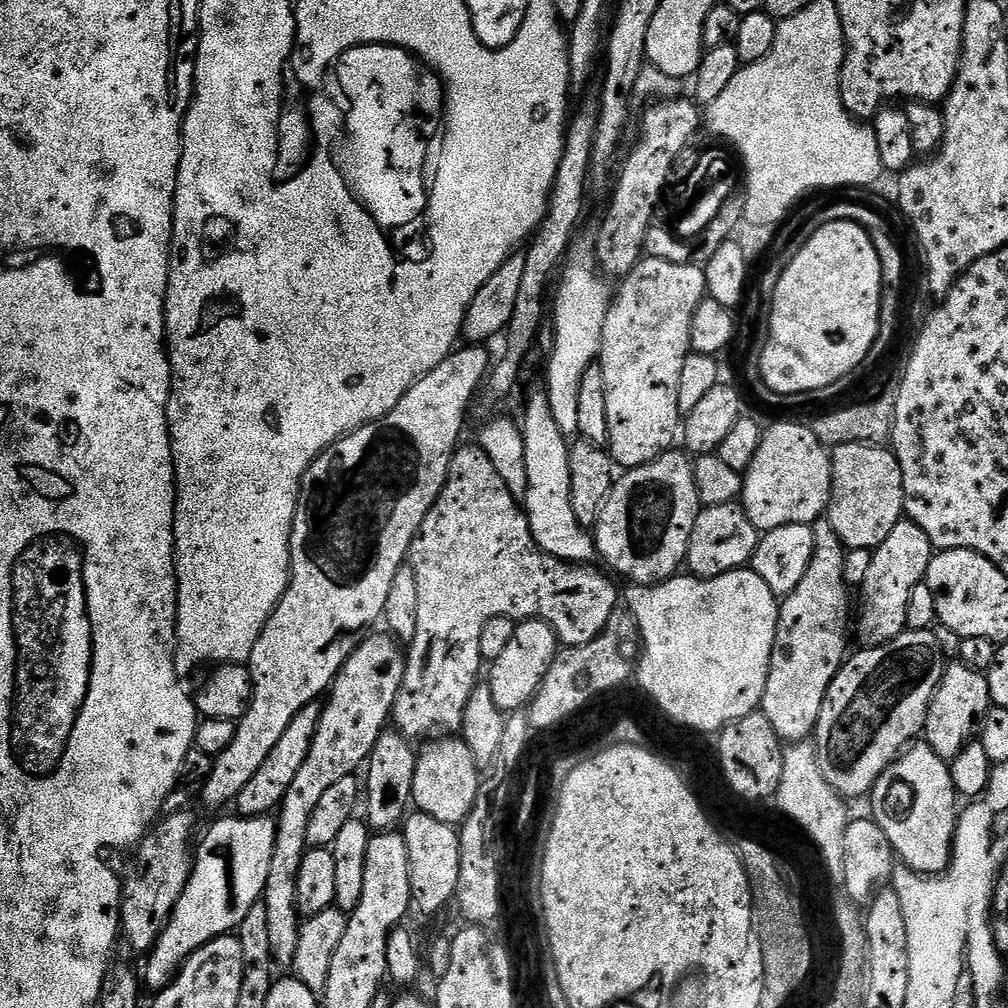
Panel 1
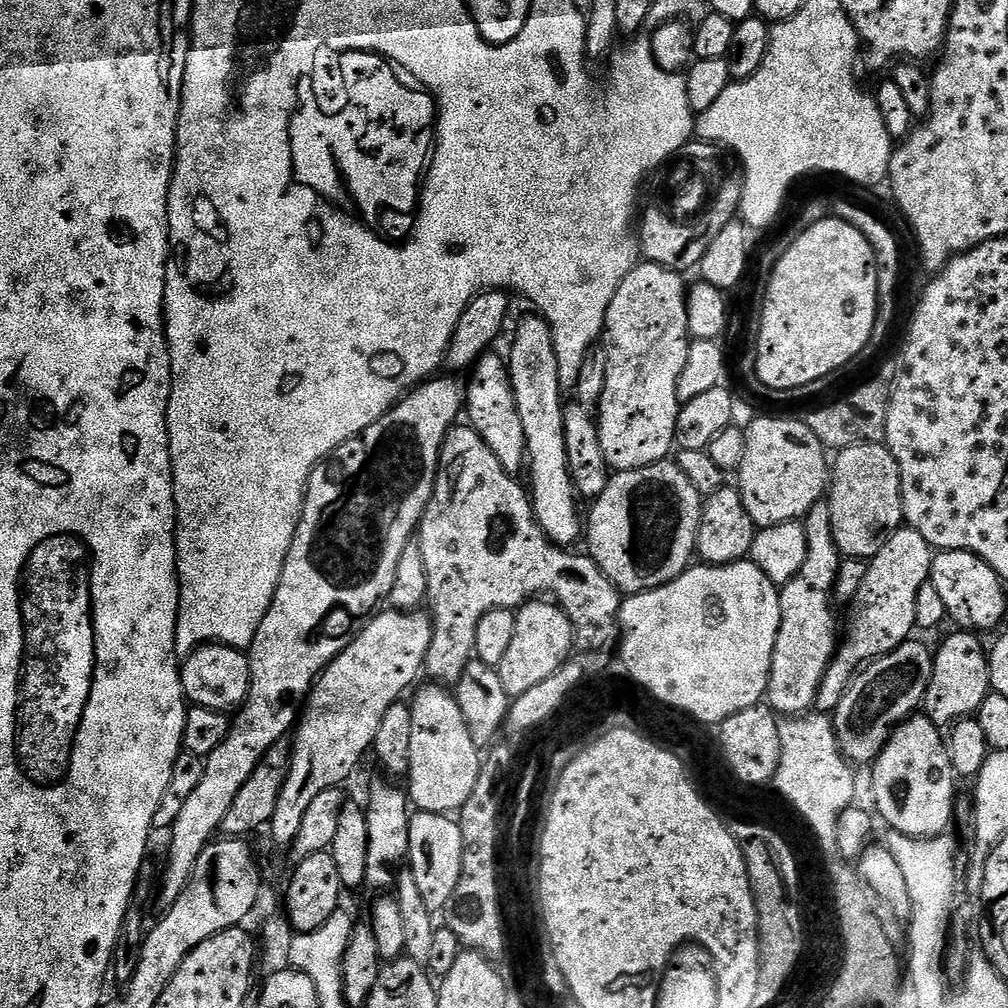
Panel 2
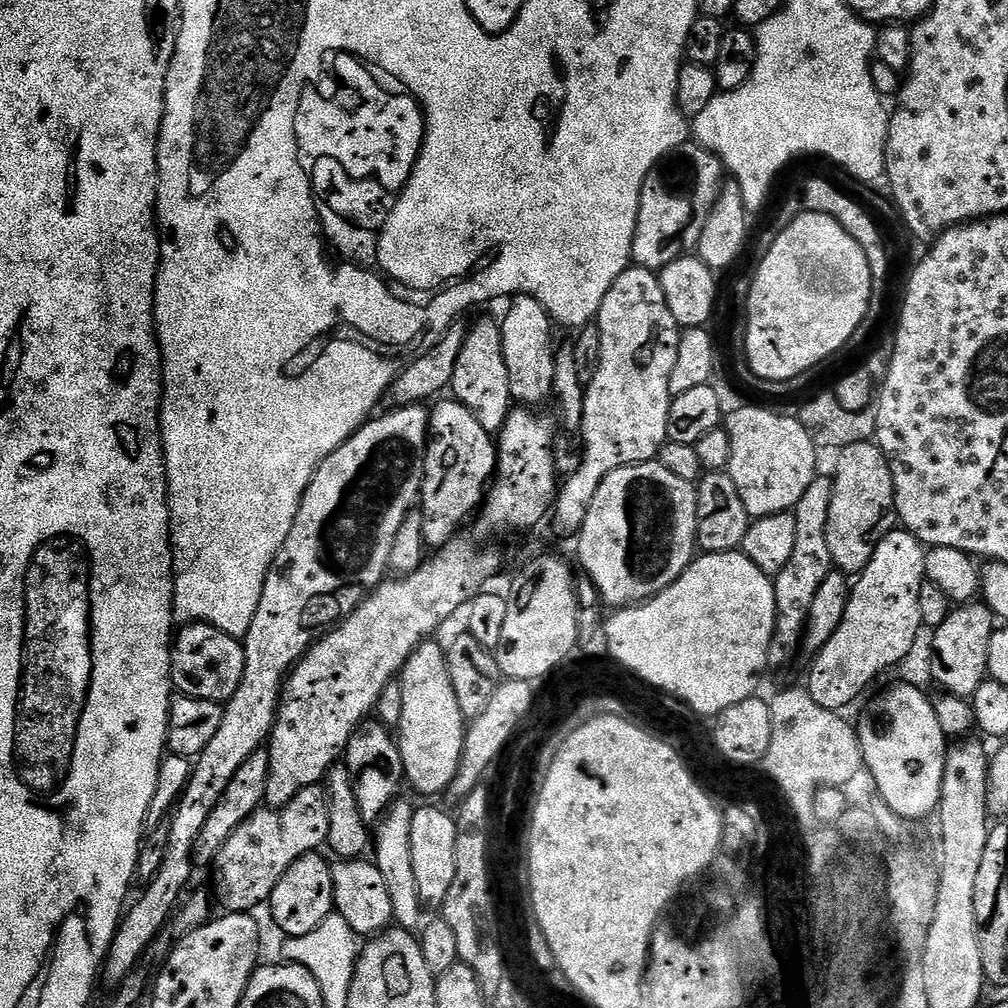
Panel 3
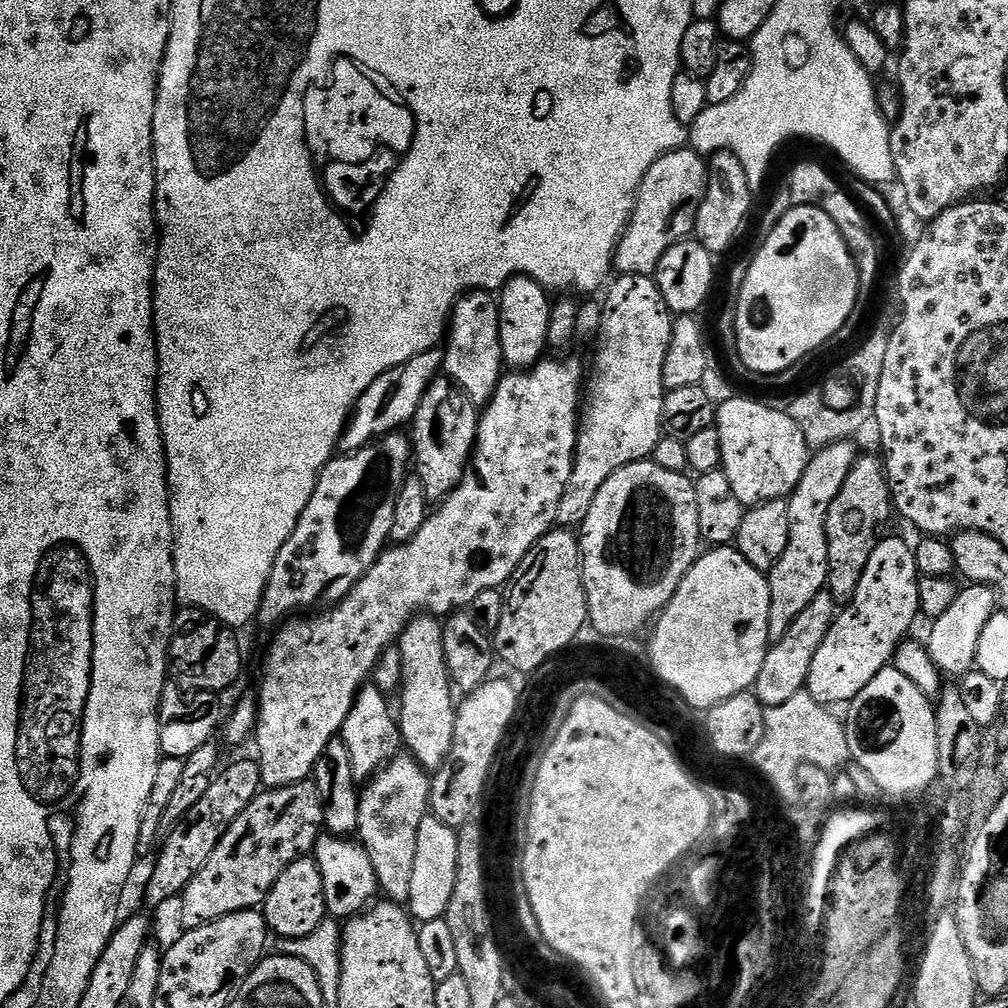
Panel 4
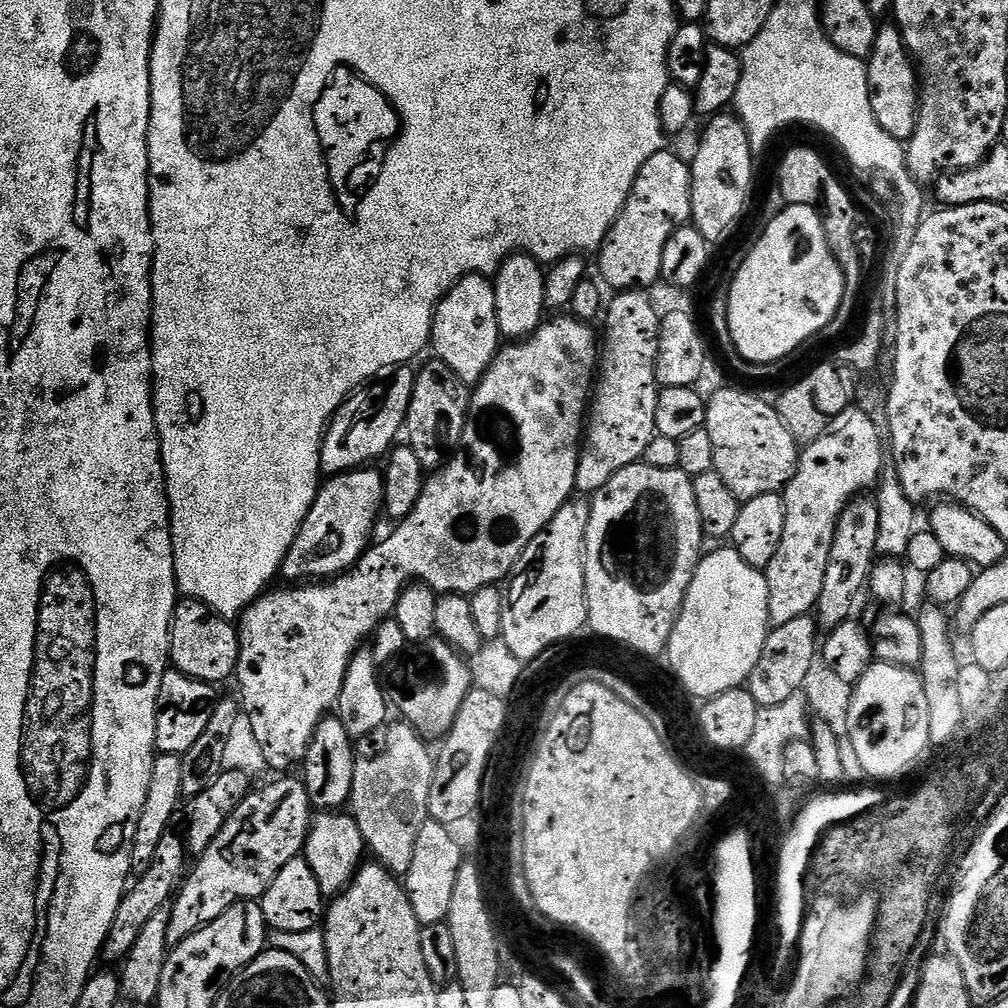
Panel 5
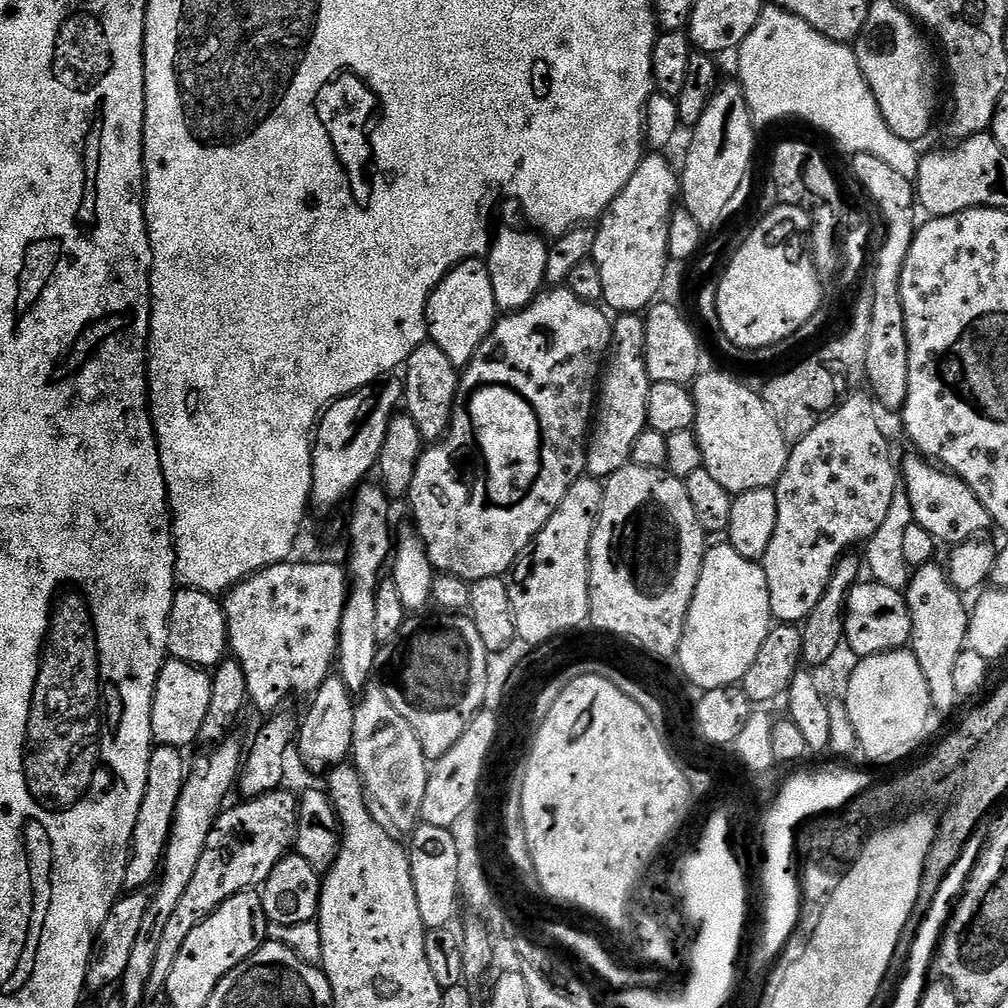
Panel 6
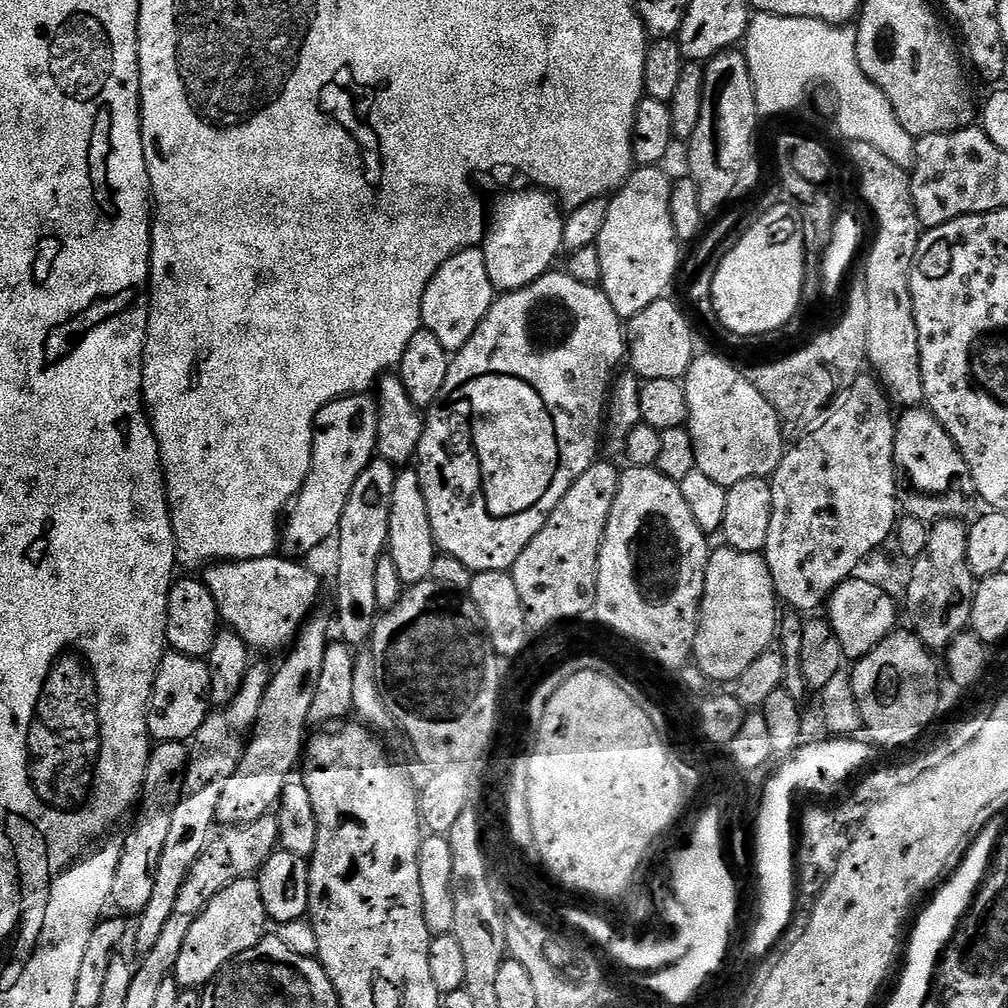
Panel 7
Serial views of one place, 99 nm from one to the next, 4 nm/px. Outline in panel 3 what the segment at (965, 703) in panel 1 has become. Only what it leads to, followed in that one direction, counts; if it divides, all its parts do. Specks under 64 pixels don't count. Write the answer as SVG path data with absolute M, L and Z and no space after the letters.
M969 602L953 607L952 613L932 633L932 676L943 691L951 696L971 698L988 675L990 638L994 631L994 617L987 604Z

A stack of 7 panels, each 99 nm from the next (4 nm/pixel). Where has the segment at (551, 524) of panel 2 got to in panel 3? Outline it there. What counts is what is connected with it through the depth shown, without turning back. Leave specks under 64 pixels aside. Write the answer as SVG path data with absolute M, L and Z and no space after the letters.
M528 295L513 297L509 304L506 316L501 319L501 328L512 399L524 406L540 406L536 404L549 399L553 390L553 358L556 348L552 344L552 319L542 304Z

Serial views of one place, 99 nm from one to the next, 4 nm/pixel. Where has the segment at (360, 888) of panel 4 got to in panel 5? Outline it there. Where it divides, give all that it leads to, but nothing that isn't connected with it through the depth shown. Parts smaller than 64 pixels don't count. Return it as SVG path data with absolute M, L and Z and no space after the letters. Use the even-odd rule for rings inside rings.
M344 810L317 811L308 827L303 859L307 860L318 886L326 898L335 898L351 884L366 860L366 845L356 819ZM365 856L365 857L364 857Z

